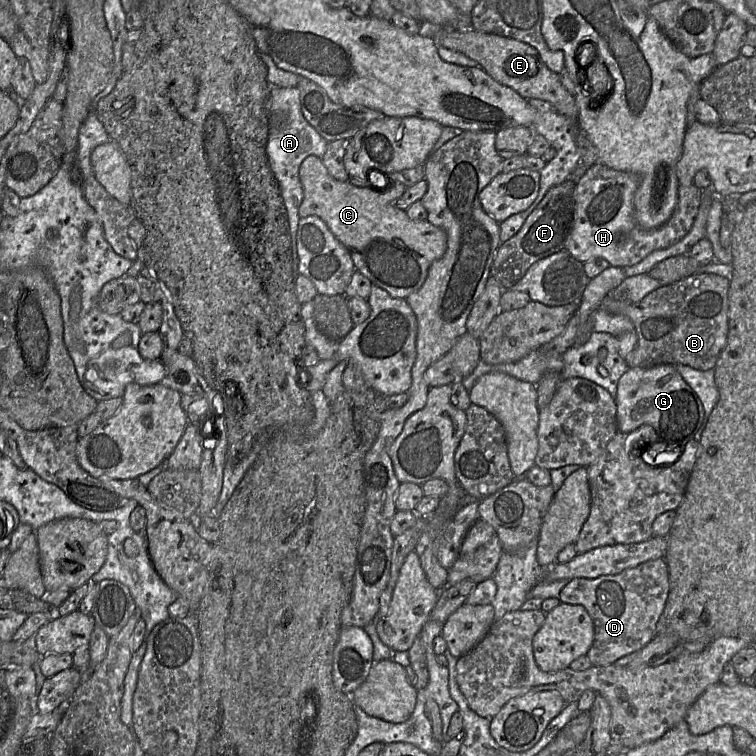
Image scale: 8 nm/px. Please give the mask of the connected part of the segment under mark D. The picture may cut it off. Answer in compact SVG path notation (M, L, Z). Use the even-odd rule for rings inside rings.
M657 558L623 570L618 574L596 578L574 578L568 580L558 599L562 603L583 606L594 624L594 641L587 657L594 666L611 665L619 658L638 652L656 635L656 625L664 610L669 593L669 572L665 558Z

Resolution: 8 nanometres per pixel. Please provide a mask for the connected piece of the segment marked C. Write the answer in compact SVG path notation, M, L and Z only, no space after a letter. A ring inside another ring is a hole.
M309 155L304 159L299 168L299 177L303 187L303 200L298 209L300 218L310 215L315 215L321 218L327 224L335 237L349 250L356 270L368 278L373 285L387 291L391 297L406 299L411 293L419 290L427 278L428 270L431 264L435 260L440 259L445 254L447 249L447 234L445 230L433 225L427 220L412 220L408 217L405 210L399 209L395 205L396 200L403 195L407 188L404 184L393 182L386 189L375 189L373 187L356 187L349 181L340 181L332 177L326 169L322 159L315 155Z

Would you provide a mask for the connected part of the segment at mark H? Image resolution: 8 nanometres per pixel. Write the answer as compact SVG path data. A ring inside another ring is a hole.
M598 162L586 170L585 174L575 183L574 214L565 242L565 249L575 259L585 263L593 258L604 258L610 266L626 268L638 264L655 250L665 249L676 244L689 233L698 213L702 190L694 185L679 185L677 205L669 220L658 228L644 229L639 226L634 215L634 195L638 185L637 176L614 170Z

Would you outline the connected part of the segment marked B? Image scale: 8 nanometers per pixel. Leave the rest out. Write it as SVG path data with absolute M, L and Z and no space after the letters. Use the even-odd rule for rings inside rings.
M694 274L670 285L659 287L647 294L640 302L632 303L622 297L607 295L600 308L613 315L628 317L634 324L637 344L625 360L630 368L650 368L657 365L686 365L700 371L716 366L728 336L729 279L716 274Z

